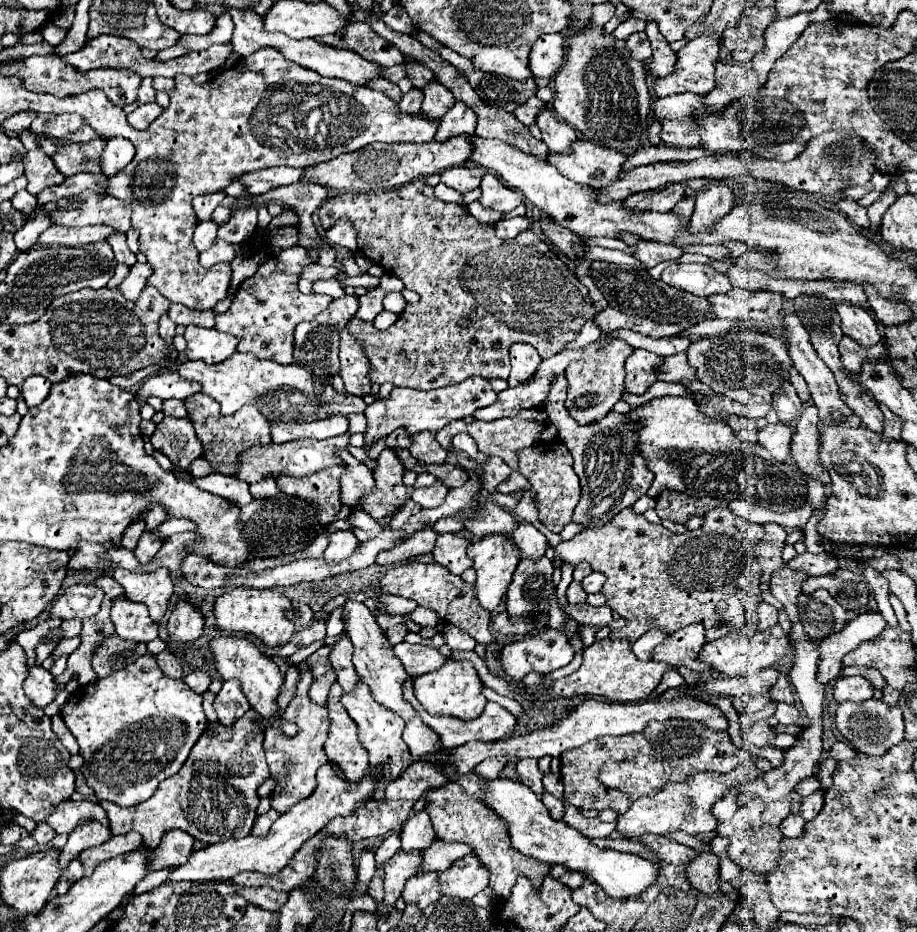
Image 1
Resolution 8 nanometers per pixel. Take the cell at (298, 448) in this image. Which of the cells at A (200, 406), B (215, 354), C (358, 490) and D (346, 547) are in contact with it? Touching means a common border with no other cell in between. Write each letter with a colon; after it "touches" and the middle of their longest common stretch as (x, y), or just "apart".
A: touches (245, 452)
B: apart
C: touches (336, 455)
D: apart

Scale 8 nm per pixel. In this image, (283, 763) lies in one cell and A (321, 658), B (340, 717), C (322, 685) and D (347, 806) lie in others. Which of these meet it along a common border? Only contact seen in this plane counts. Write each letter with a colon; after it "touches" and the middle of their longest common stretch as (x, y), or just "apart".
A: touches (309, 671)
B: touches (327, 734)
C: touches (310, 696)
D: touches (311, 792)

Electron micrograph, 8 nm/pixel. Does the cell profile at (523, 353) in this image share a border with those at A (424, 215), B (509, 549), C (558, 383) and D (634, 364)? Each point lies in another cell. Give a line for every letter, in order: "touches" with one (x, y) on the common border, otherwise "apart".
A: touches (524, 342)
B: apart
C: apart
D: apart

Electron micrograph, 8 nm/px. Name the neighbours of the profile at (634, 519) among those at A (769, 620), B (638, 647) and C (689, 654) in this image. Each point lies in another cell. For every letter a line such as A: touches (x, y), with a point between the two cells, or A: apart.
A: touches (757, 611)
B: touches (649, 630)
C: touches (693, 623)

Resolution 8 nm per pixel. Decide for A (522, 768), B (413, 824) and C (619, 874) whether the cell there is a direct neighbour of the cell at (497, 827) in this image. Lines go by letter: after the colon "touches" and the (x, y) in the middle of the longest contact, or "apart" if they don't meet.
A: apart
B: touches (431, 822)
C: touches (501, 819)

